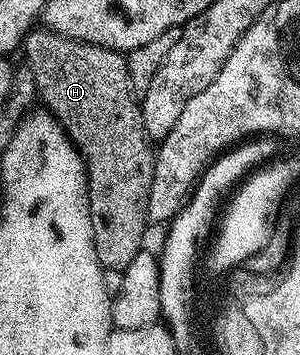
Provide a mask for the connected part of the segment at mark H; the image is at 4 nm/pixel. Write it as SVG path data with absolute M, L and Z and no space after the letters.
M32 29L23 37L21 55L27 58L25 67L32 73L38 102L63 124L67 134L71 136L74 146L78 148L80 156L85 160L85 166L87 168L87 198L91 209L91 228L93 229L93 241L95 242L95 252L97 253L99 266L104 269L122 269L127 267L129 261L133 261L133 257L137 257L137 253L144 250L145 247L145 243L143 243L143 229L147 229L149 225L147 222L147 198L149 197L149 189L151 188L151 181L153 179L155 160L153 158L152 140L147 138L147 130L143 128L143 112L141 110L140 100L136 98L131 90L126 54L114 51L113 49L105 49L101 45L82 43L76 39L66 39L58 35L55 31Z

